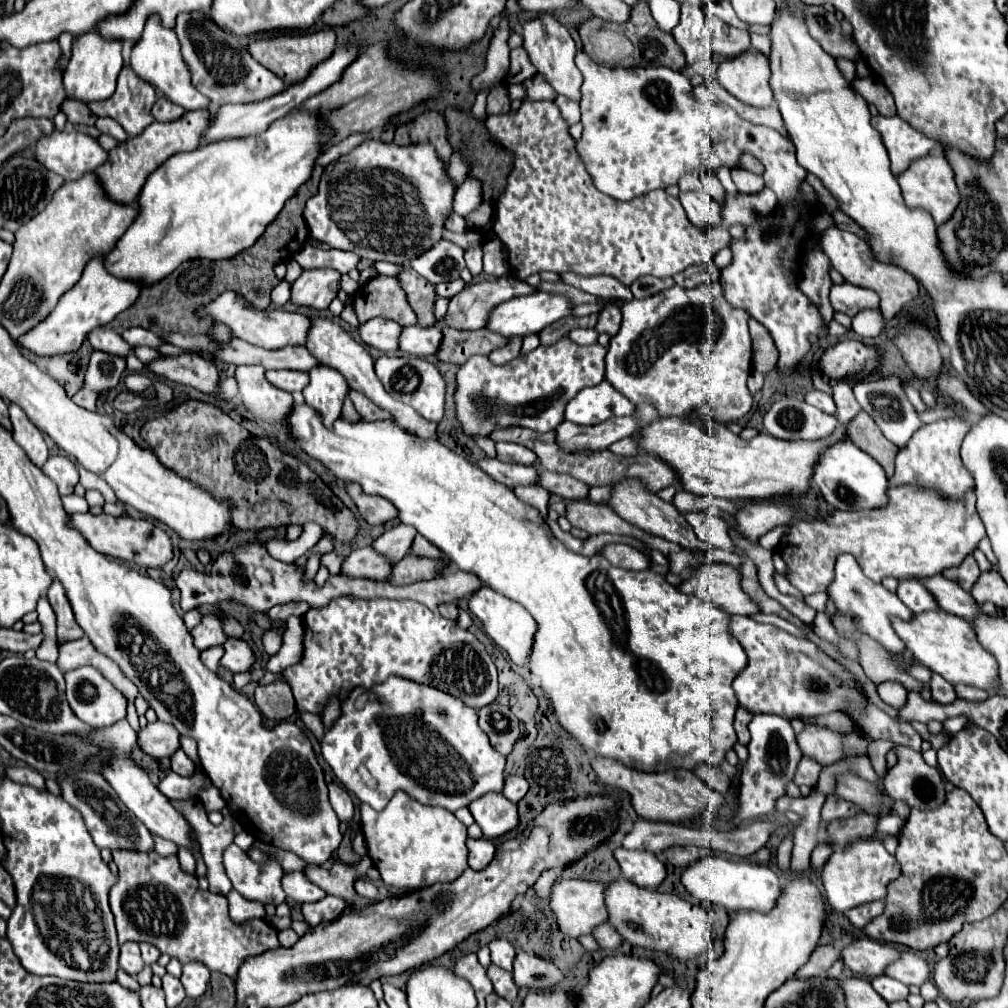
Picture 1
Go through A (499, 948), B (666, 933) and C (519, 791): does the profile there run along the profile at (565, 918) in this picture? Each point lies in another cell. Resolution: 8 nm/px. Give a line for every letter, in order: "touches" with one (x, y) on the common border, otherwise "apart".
A: apart
B: touches (605, 903)
C: apart

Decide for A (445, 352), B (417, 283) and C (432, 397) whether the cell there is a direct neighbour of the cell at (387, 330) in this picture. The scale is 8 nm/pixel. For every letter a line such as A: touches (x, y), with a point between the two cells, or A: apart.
A: apart
B: apart
C: touches (391, 354)

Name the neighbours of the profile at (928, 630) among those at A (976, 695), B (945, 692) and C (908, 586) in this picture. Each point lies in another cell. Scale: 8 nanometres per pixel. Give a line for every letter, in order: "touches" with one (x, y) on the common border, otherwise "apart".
A: touches (973, 686)
B: touches (943, 678)
C: touches (927, 610)

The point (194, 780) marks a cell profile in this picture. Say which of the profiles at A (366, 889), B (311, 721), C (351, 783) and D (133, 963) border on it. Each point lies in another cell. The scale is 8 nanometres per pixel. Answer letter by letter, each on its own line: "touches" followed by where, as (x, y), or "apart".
A: apart
B: apart
C: apart
D: apart

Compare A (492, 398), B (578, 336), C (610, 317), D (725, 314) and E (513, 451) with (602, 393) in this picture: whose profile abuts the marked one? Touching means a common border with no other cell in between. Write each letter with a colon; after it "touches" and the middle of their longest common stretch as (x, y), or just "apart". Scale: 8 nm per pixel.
A: touches (577, 393)
B: apart
C: apart
D: touches (619, 391)
E: apart

